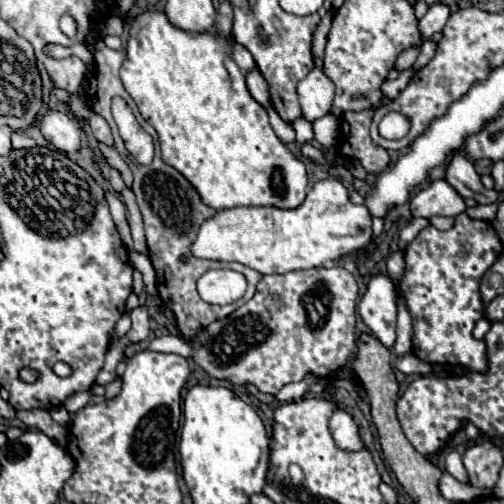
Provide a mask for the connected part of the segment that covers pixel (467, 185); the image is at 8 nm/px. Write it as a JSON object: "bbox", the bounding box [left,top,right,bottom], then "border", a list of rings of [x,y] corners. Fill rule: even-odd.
{"bbox":[444,154,498,204],"border":[[[454,154],[450,164],[446,166],[444,180],[462,196],[462,198],[474,198],[478,204],[492,204],[498,202],[498,194],[494,190],[486,190],[480,182],[480,176],[474,168],[474,164],[464,158],[462,154]]]}

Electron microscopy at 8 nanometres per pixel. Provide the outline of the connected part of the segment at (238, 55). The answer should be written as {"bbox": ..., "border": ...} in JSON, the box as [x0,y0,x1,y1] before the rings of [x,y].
{"bbox":[232,42,256,72],"border":[[[234,42],[234,46],[232,46],[232,58],[234,58],[234,62],[236,62],[244,72],[250,72],[250,70],[256,68],[252,54],[250,54],[244,46],[240,46],[240,44],[236,44],[236,42]]]}

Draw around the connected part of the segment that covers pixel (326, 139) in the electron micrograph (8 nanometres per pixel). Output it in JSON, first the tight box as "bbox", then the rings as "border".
{"bbox":[314,114,340,148],"border":[[[326,114],[324,118],[318,118],[318,120],[314,122],[314,134],[316,134],[316,140],[318,140],[324,148],[336,146],[338,128],[340,128],[340,118],[338,118],[338,116]]]}

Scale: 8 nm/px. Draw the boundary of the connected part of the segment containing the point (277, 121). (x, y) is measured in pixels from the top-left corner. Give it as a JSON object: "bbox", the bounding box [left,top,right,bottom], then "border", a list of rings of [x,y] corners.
{"bbox":[268,108,292,144],"border":[[[268,108],[268,116],[270,116],[270,124],[272,124],[276,136],[278,136],[284,144],[290,144],[290,140],[292,140],[292,126],[286,124],[286,122],[276,114],[274,108]]]}

